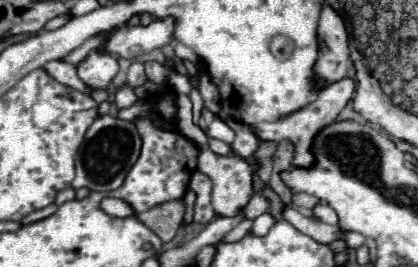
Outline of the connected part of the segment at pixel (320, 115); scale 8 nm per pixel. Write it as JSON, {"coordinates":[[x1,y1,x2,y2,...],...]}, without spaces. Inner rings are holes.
{"coordinates":[[342,78,340,82,328,84,320,92,320,96,312,104,304,106,302,110,298,110,298,112,294,112,294,114,290,114,286,118,280,118,276,122,264,122,264,124,260,124,258,130,256,130,256,134,258,136,284,136,286,140,292,140,294,146,296,146,296,154,294,154,294,162,292,164,308,168,308,166,314,164,314,156,310,152,310,146,312,146,312,140,314,140,316,132,322,130,324,126,328,126,330,122,334,122,336,116,340,114,340,110,352,100,352,96,354,96,354,80,352,78]]}

